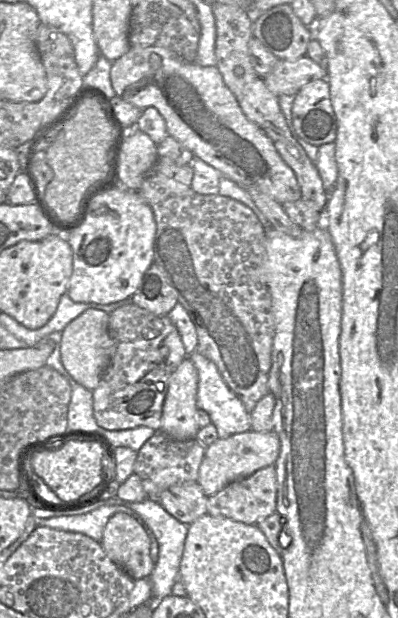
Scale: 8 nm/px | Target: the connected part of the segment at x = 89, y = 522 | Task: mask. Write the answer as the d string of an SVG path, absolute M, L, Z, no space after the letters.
M102 506L81 515L36 519L36 525L60 531L80 533L99 543L102 540L103 529L106 523L116 513L124 513L132 516L144 528L150 540L150 556L152 560L156 562L158 556L158 543L155 536L138 514L124 506Z

